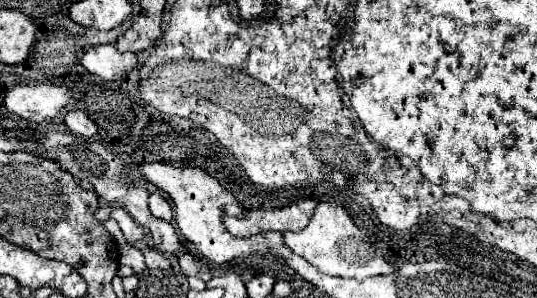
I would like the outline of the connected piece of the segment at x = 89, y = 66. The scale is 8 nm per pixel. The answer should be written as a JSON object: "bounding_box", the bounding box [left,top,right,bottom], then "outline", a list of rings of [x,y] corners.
{"bounding_box":[81,45,139,81],"outline":[[[95,45],[91,47],[83,59],[81,65],[101,79],[113,81],[121,75],[133,71],[139,65],[139,59],[135,53],[121,53],[115,45]]]}

